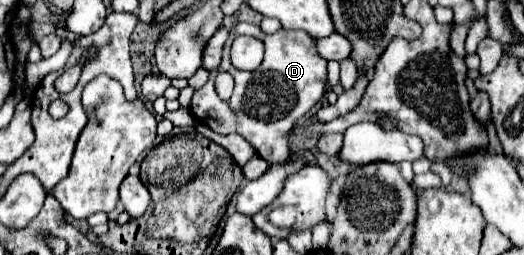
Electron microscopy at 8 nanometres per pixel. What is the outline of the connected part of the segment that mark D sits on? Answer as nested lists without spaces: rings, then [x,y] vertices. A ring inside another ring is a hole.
[[[237,22],[231,28],[229,40],[225,42],[219,72],[229,72],[235,78],[233,96],[229,100],[221,100],[217,96],[213,86],[217,70],[213,70],[207,84],[193,94],[189,106],[191,114],[217,134],[241,134],[269,164],[289,160],[289,132],[293,130],[297,120],[303,118],[325,94],[327,60],[317,56],[315,40],[305,30],[281,30],[275,34],[265,34],[259,26],[253,26],[249,22]],[[241,34],[251,34],[265,44],[265,58],[261,66],[253,72],[233,68],[229,60],[231,42]]]

